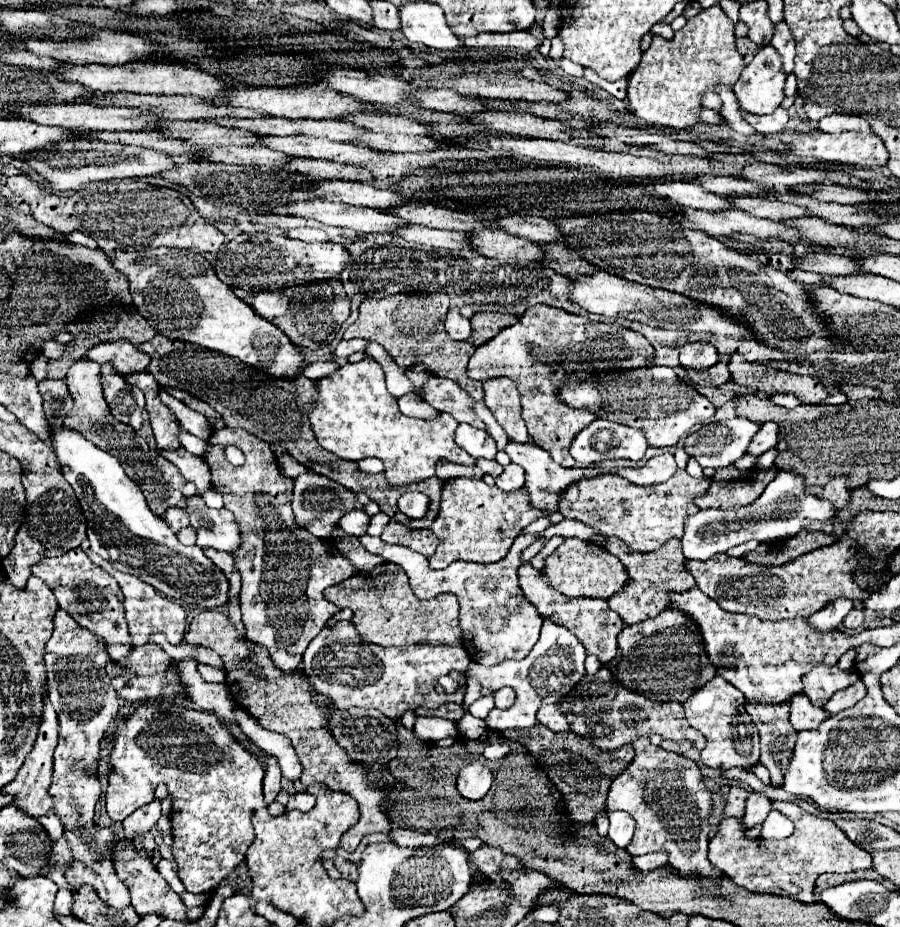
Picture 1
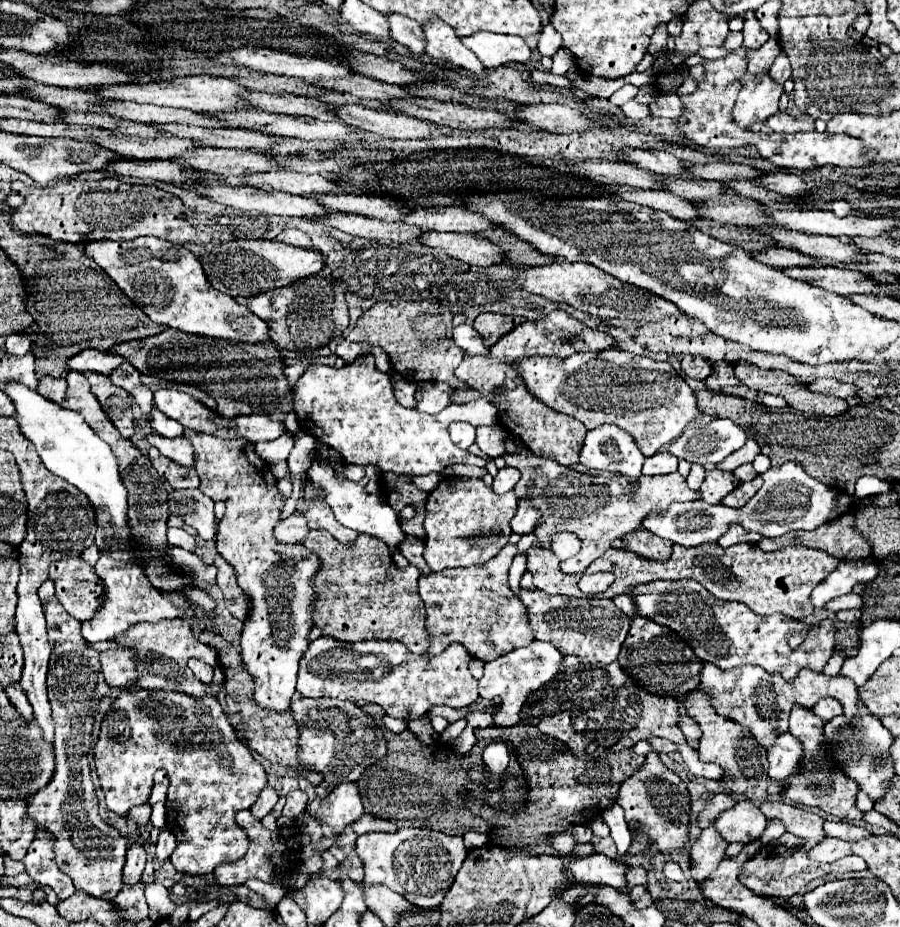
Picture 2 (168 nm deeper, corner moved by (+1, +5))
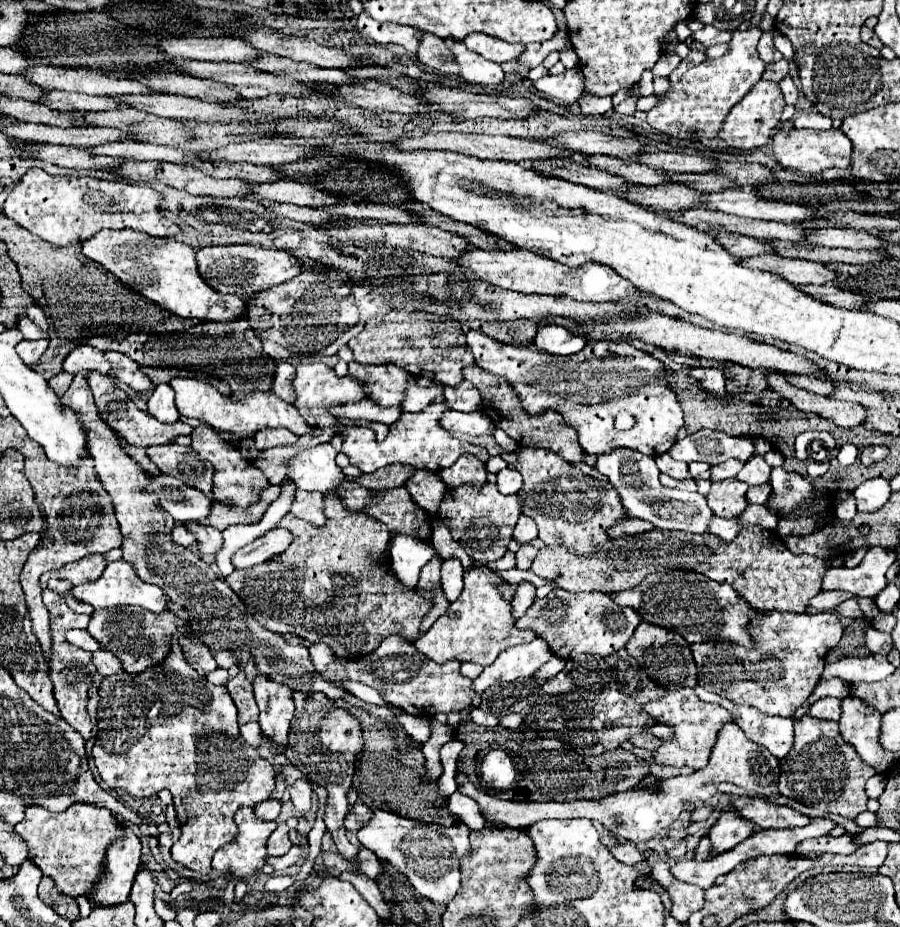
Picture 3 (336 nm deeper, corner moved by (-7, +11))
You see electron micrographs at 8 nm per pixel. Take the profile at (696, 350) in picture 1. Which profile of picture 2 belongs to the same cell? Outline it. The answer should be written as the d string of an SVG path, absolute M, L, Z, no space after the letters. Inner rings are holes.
M685 355L681 361L681 369L687 377L705 379L711 373L711 363L701 355Z

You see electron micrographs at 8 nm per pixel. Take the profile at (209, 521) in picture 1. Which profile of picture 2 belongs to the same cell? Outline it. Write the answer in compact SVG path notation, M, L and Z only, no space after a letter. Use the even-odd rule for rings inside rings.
M181 489L169 495L169 513L179 515L187 525L191 525L201 539L213 541L217 535L213 501L199 489Z

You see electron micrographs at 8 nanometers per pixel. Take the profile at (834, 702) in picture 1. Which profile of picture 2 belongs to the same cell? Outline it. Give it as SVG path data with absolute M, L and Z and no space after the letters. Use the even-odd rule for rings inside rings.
M823 697L819 703L813 705L813 711L815 711L823 721L829 721L831 717L843 713L841 703L839 703L837 699L833 699L833 697Z

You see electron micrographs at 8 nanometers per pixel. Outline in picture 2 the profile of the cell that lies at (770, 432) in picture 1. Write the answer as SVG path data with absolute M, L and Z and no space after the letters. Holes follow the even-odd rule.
M747 439L747 443L745 443L741 449L737 449L735 453L731 453L723 463L719 463L717 469L733 471L735 467L739 467L739 465L743 465L743 463L751 463L757 453L761 453L759 443L755 443L755 439Z

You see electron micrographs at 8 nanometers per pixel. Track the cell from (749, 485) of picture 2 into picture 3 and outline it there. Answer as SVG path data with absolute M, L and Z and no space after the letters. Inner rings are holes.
M759 485L759 487L749 487L747 491L747 501L755 505L765 505L771 493L771 485Z

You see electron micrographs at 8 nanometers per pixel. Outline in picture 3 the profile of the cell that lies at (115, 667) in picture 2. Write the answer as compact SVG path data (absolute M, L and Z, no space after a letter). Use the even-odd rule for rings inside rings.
M95 651L91 655L91 661L93 661L97 673L103 675L103 677L123 671L121 669L121 661L117 661L117 657L113 657L113 653L109 653L109 651Z

